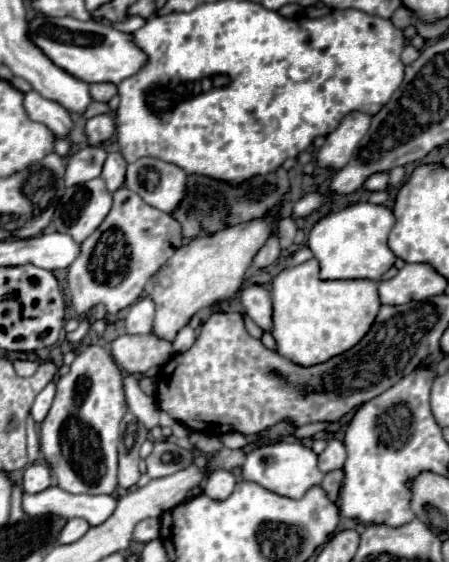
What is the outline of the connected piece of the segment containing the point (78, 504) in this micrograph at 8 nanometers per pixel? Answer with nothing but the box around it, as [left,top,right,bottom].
[23,486,117,526]

